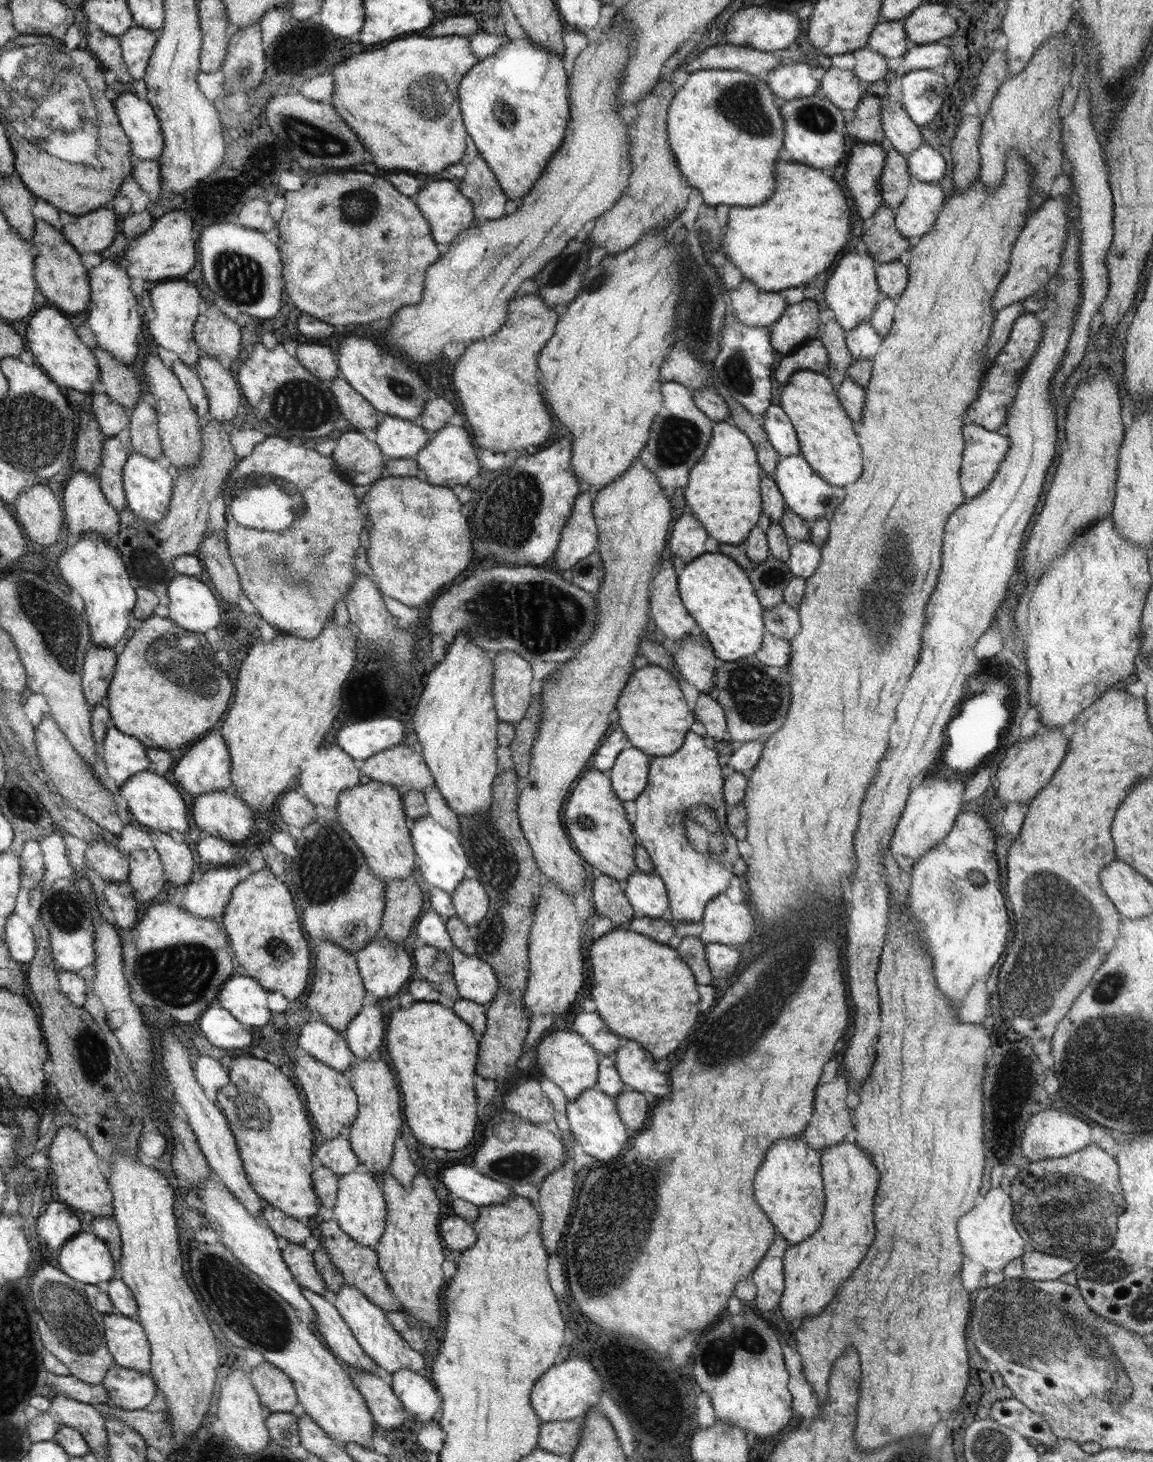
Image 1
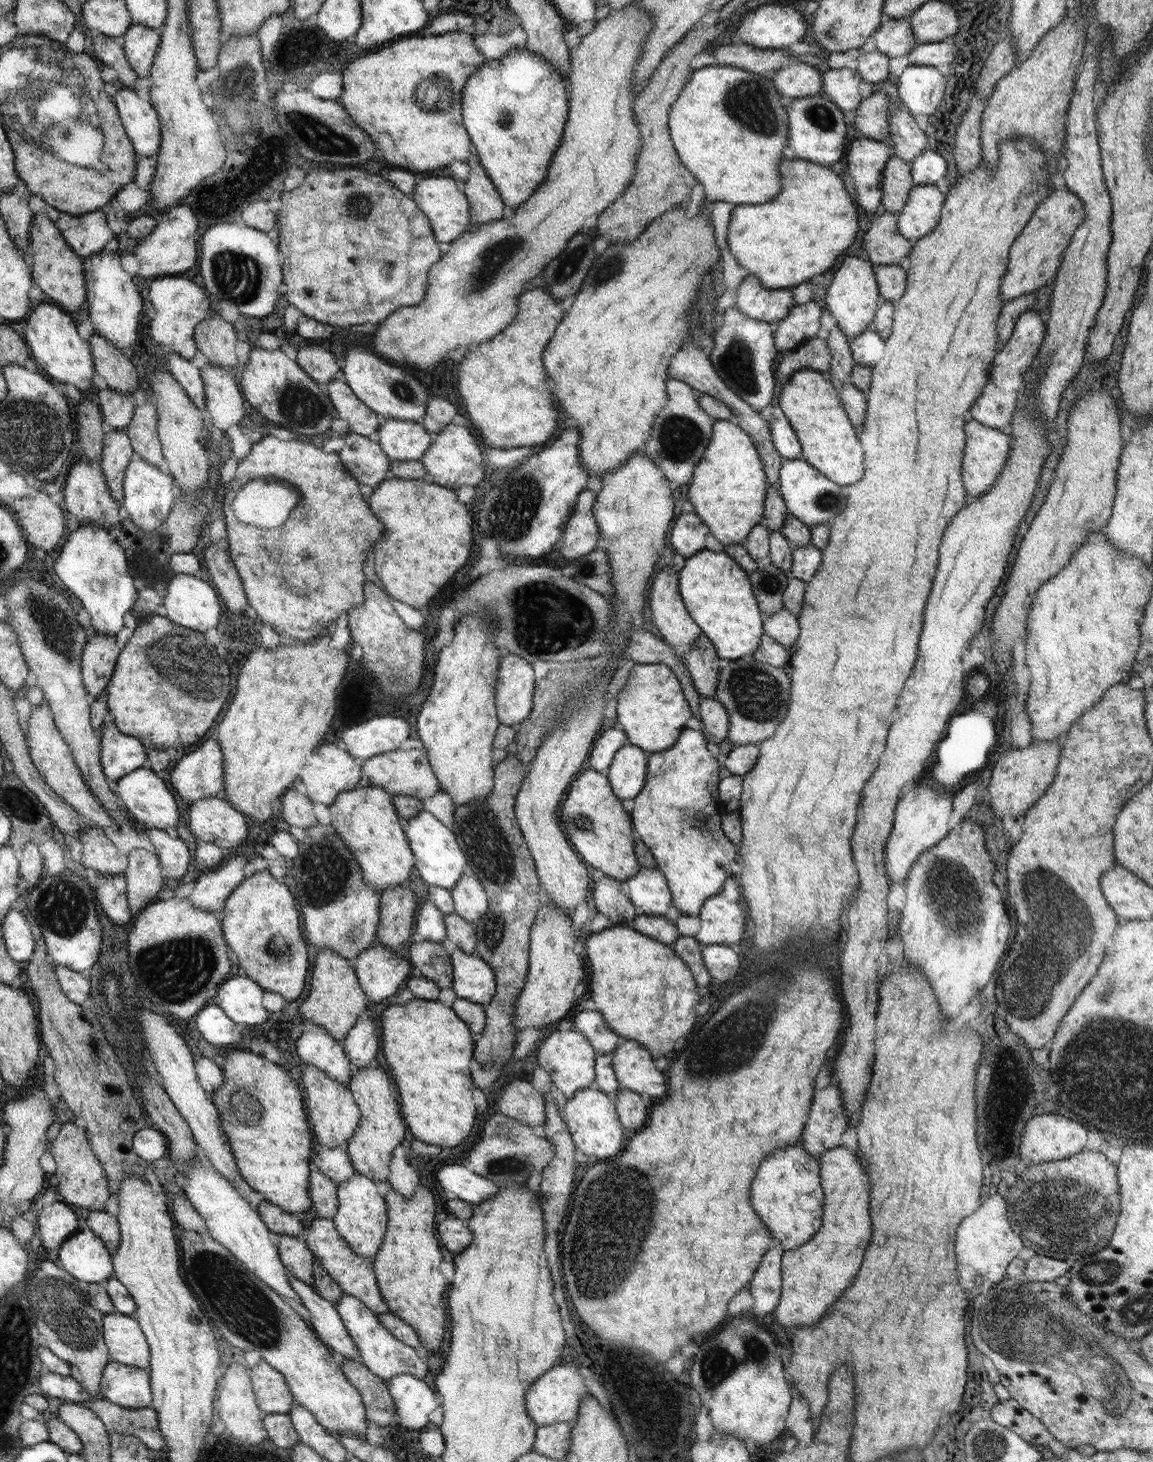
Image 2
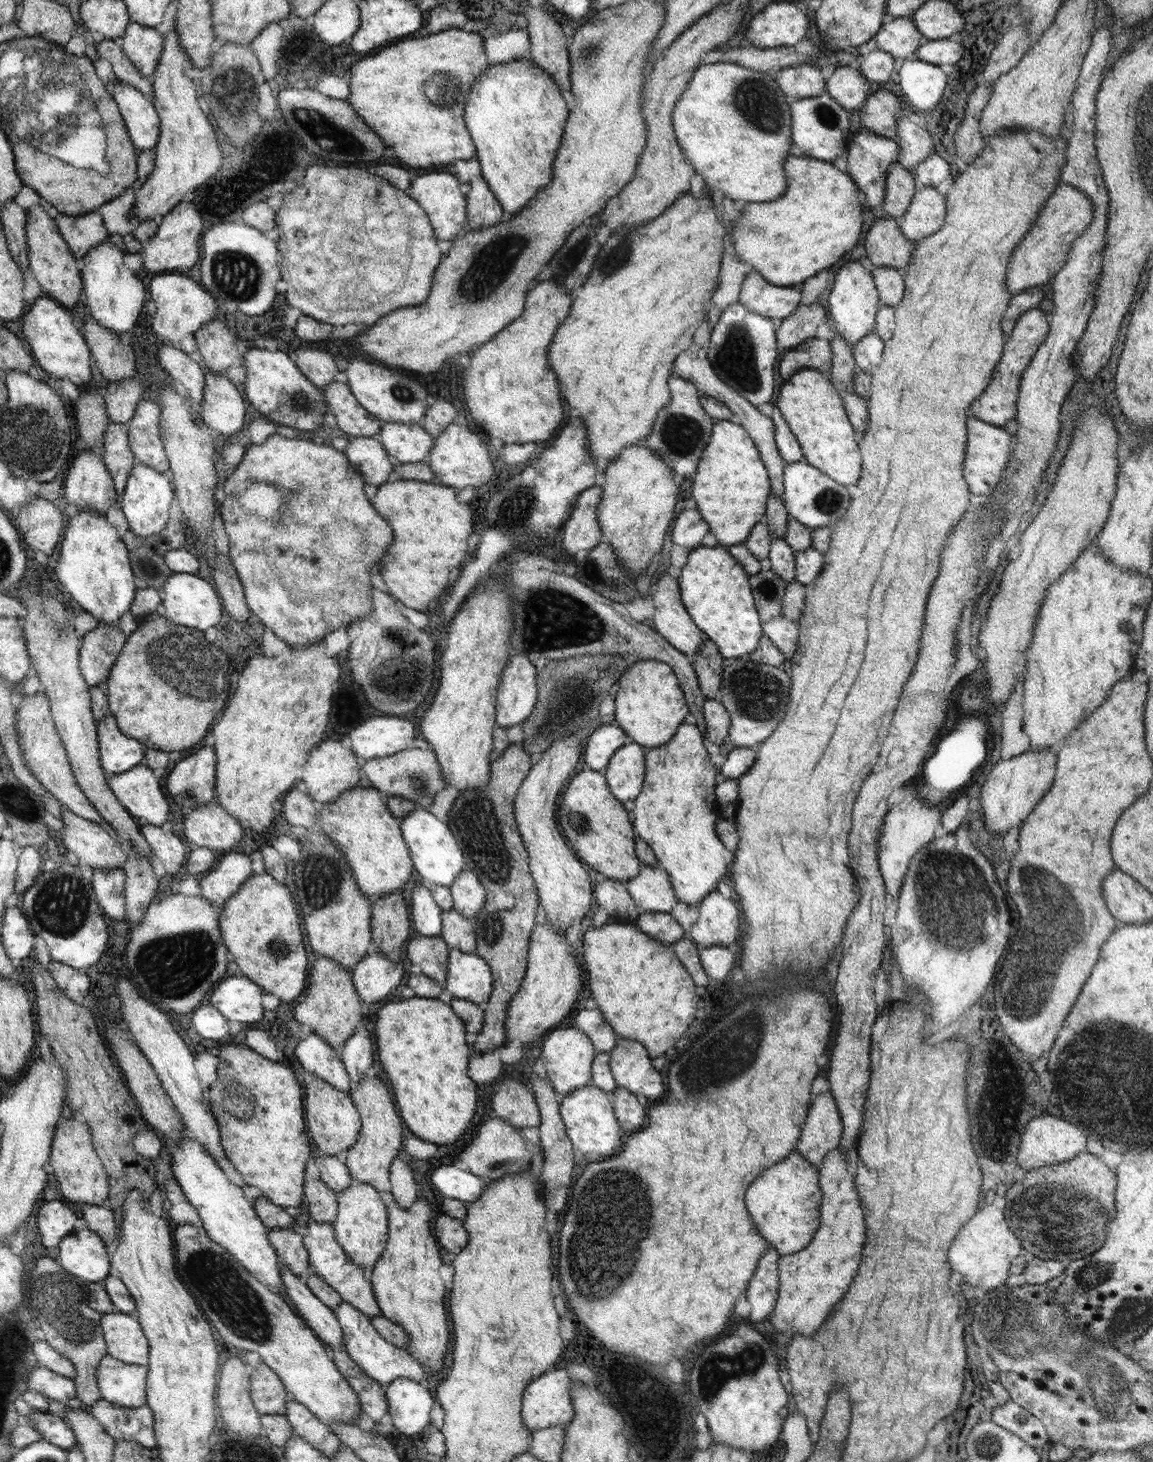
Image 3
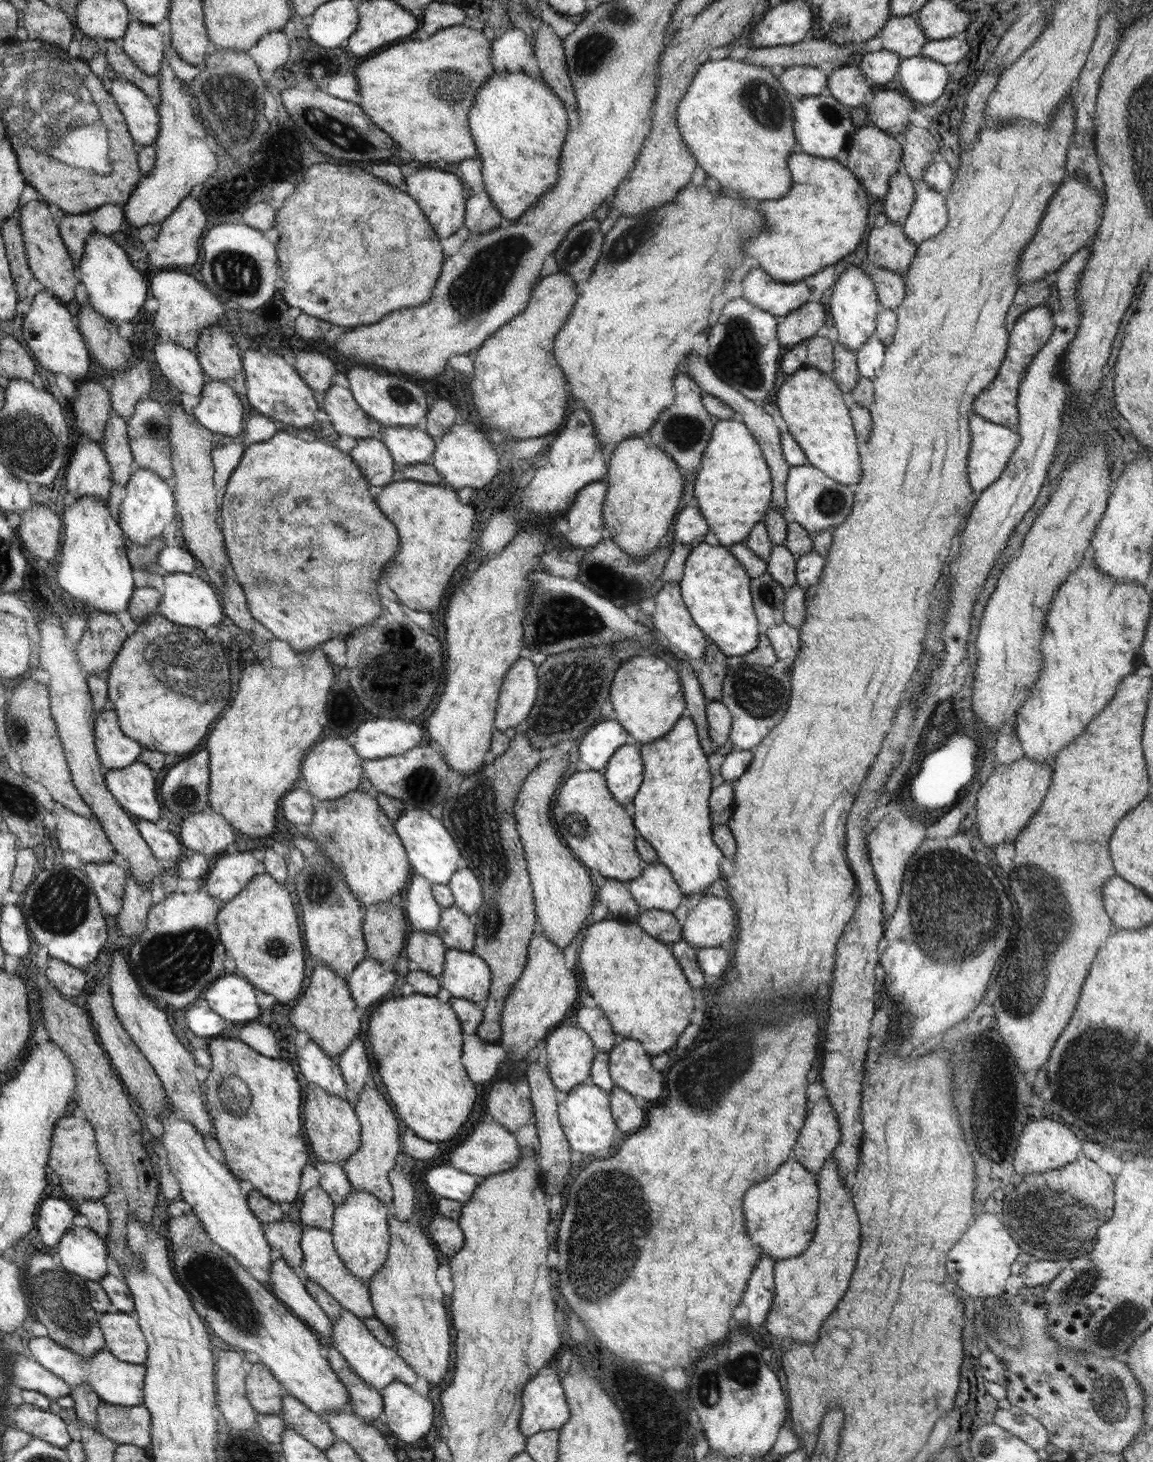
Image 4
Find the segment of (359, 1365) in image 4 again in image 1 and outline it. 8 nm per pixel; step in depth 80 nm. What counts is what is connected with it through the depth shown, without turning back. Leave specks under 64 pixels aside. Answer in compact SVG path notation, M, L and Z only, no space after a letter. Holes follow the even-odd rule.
M343 1284L342 1288L334 1294L334 1305L343 1315L346 1324L351 1328L352 1334L358 1339L360 1346L363 1347L375 1363L390 1375L398 1373L399 1370L412 1370L423 1372L427 1370L426 1360L420 1351L412 1347L391 1325L387 1318L386 1310L376 1306L375 1303L358 1290L355 1286Z

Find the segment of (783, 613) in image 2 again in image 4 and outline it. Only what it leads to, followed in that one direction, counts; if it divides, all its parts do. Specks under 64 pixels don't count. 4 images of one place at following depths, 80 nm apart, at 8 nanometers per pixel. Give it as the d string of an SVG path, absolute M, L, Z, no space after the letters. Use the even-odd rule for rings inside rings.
M783 622L766 628L763 633L770 640L778 660L790 668L800 651L799 629Z

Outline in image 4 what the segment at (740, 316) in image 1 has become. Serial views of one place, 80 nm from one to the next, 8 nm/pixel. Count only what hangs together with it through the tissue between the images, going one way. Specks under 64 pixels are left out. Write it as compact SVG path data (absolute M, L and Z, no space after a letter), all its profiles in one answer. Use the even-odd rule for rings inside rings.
M754 268L744 278L744 295L742 298L762 310L779 318L798 310L808 302L812 295L812 288L803 280L791 283L778 282L763 268Z

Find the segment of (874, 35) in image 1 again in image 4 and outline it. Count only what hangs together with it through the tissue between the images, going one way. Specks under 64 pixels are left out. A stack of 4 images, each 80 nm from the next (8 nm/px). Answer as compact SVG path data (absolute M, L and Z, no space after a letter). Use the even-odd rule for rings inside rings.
M891 15L878 35L883 48L899 54L902 59L922 54L923 46L929 41L916 16Z

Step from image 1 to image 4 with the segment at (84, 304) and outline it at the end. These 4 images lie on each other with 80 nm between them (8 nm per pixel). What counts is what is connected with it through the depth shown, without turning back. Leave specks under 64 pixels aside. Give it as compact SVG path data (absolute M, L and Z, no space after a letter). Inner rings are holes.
M32 200L19 207L20 229L26 243L27 262L34 278L43 283L46 291L64 302L74 300L74 288L78 284L74 276L74 262L60 234L59 222L52 218L49 205L43 200Z

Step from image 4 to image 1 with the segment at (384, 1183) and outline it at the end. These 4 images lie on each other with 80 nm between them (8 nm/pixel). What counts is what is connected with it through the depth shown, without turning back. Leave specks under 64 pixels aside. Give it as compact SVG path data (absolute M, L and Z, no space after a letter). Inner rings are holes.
M368 1059L358 1060L343 1074L351 1081L359 1104L358 1117L349 1129L350 1147L358 1156L360 1169L374 1176L376 1172L386 1171L388 1164L392 1162L390 1156L394 1155L394 1142L402 1136L400 1126L404 1120L402 1120L398 1084L390 1066L384 1060L376 1060L376 1062Z

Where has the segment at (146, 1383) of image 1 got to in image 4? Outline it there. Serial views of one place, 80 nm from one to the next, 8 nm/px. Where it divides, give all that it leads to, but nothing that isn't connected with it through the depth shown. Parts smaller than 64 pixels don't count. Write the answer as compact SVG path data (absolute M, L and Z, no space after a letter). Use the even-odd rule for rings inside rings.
M48 1335L32 1336L29 1348L35 1357L35 1361L43 1367L47 1367L48 1370L52 1371L52 1374L59 1375L60 1378L64 1379L64 1382L67 1382L72 1391L81 1384L89 1384L103 1402L118 1406L140 1406L144 1404L145 1365L130 1364L118 1360L106 1349L95 1352L91 1357L83 1357L77 1352L58 1344L58 1341L52 1340L52 1337Z

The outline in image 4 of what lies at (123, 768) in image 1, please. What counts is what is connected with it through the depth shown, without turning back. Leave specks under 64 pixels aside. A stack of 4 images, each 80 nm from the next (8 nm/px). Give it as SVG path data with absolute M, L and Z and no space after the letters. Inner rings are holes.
M111 707L96 716L95 747L103 765L118 770L138 761L144 749L142 743L124 736L116 711Z

